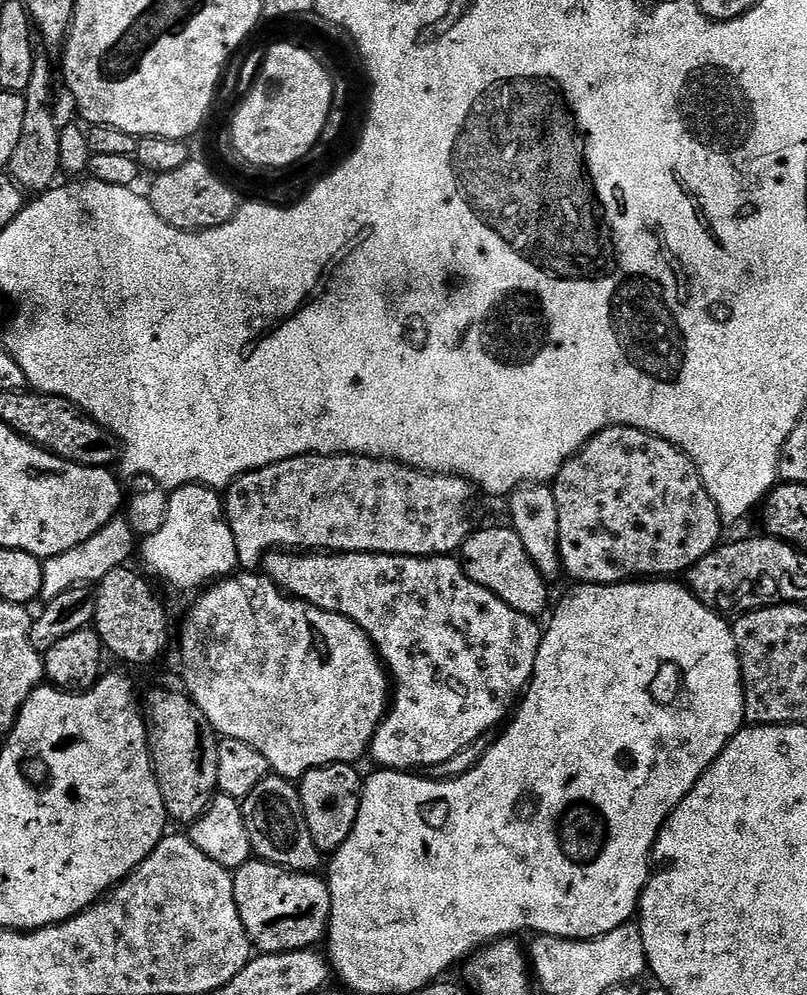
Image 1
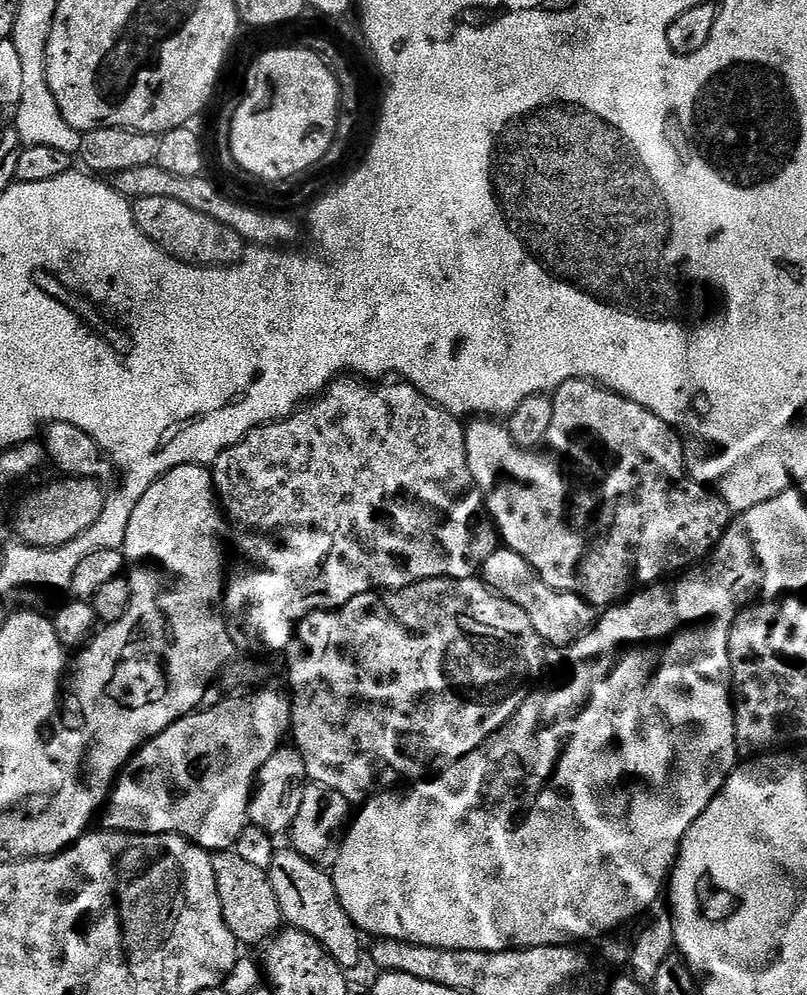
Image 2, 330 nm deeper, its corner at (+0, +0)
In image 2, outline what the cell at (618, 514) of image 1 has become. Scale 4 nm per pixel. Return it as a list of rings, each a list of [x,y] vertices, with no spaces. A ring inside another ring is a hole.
[[[567,380],[561,388],[557,388],[552,396],[554,419],[550,421],[550,434],[546,434],[543,450],[520,448],[508,433],[507,427],[496,418],[472,418],[467,421],[464,437],[466,438],[466,456],[470,466],[470,474],[484,495],[484,506],[496,526],[503,547],[514,550],[530,562],[530,566],[546,582],[546,586],[554,586],[560,592],[573,592],[583,600],[589,600],[598,610],[603,610],[627,597],[637,586],[651,586],[667,574],[671,568],[687,569],[697,562],[703,561],[708,553],[716,547],[724,537],[733,512],[719,492],[711,487],[696,483],[688,474],[684,459],[684,440],[672,425],[662,422],[658,414],[646,410],[646,406],[638,406],[625,396],[619,396],[609,388],[601,388],[594,380]]]

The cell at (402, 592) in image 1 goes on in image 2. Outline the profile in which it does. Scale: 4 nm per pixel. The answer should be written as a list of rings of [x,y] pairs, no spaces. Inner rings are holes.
[[[430,578],[405,588],[358,594],[358,598],[350,598],[346,606],[333,608],[331,612],[311,612],[296,627],[286,659],[288,684],[292,687],[291,743],[302,754],[302,762],[306,762],[309,781],[330,790],[338,790],[338,794],[346,797],[353,806],[363,805],[365,800],[375,796],[377,792],[391,789],[401,782],[419,782],[433,774],[439,774],[454,762],[466,758],[466,754],[481,748],[520,709],[522,702],[526,702],[528,693],[537,687],[536,679],[545,675],[540,668],[540,635],[538,630],[534,630],[534,622],[530,622],[527,614],[514,606],[514,602],[497,596],[480,578]]]

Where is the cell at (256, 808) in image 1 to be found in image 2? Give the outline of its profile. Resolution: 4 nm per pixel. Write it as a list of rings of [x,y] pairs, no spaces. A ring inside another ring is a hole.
[[[291,846],[277,847],[274,862],[270,862],[267,873],[270,878],[270,886],[274,886],[278,906],[284,915],[284,924],[310,934],[310,938],[314,938],[319,942],[328,951],[328,956],[334,958],[334,962],[338,962],[340,968],[351,970],[351,968],[358,967],[360,959],[363,956],[365,959],[366,944],[364,948],[363,942],[360,941],[362,939],[360,929],[356,927],[355,922],[350,918],[350,914],[346,914],[346,910],[342,910],[342,902],[338,902],[338,894],[334,890],[331,875],[314,862],[302,858],[302,854],[295,852]]]

